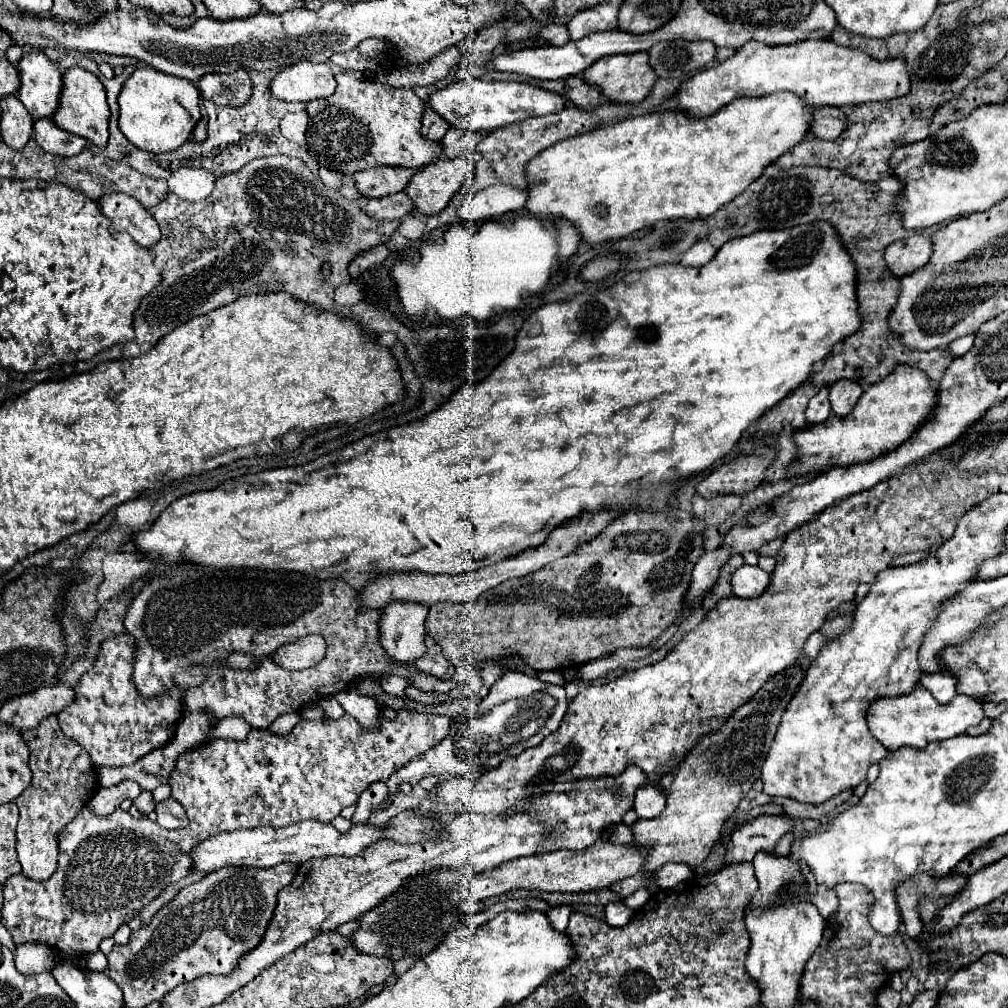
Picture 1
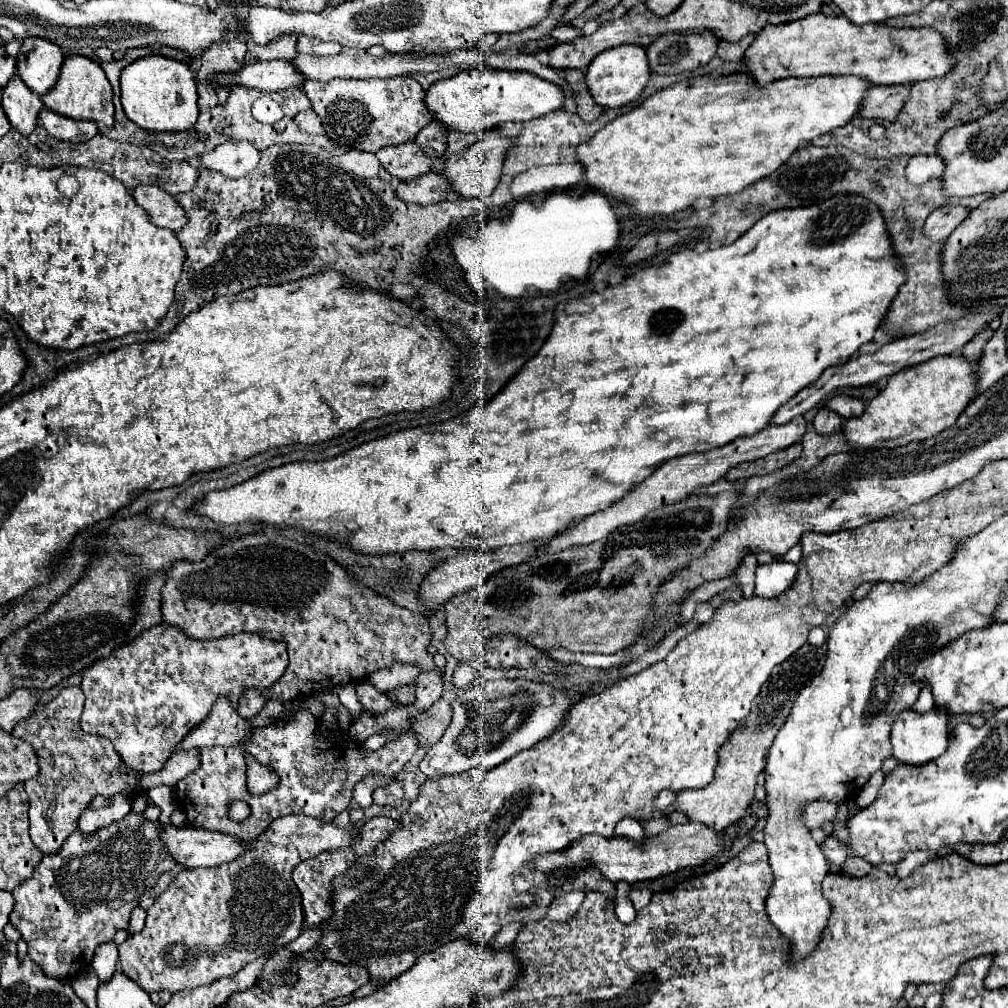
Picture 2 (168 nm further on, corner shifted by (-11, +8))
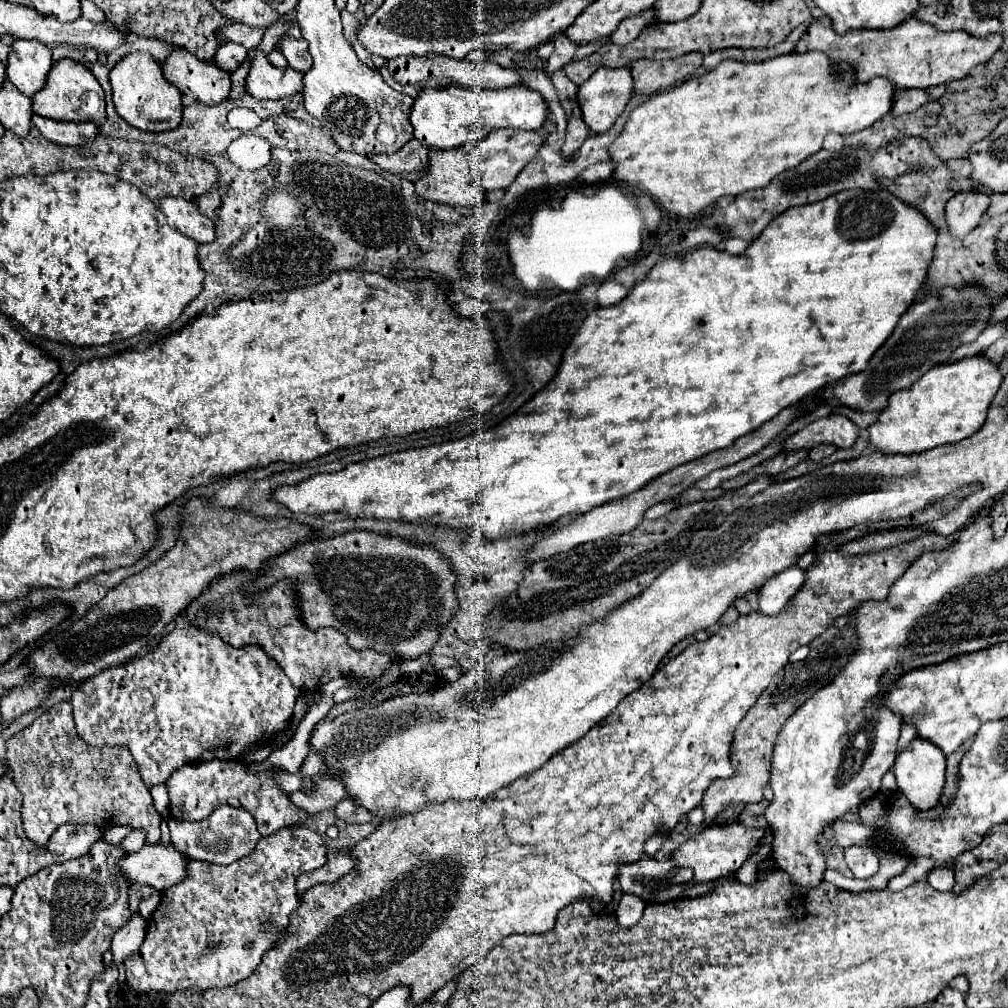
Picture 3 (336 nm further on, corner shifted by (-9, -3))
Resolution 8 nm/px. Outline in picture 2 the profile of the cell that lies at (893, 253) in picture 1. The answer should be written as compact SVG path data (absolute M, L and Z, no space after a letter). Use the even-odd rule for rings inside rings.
M963 205L939 207L927 217L923 231L931 241L945 241L947 235L955 231L955 227L967 217L969 211L971 207L963 207Z

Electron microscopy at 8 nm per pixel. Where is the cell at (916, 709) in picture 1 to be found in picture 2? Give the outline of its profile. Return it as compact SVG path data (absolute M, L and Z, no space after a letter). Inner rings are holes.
M911 709L903 711L897 721L893 723L891 743L893 743L893 757L905 765L925 765L947 751L947 719L945 711L929 711L929 713L913 713Z

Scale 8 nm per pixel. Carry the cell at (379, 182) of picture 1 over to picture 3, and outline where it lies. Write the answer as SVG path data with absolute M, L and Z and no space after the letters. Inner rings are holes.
M411 140L403 150L393 154L373 154L371 160L387 172L399 174L399 172L419 172L429 166L429 150L419 142Z

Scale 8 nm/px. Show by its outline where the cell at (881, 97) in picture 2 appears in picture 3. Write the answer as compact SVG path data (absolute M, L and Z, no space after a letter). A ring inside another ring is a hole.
M895 90L893 94L893 108L891 108L891 114L893 116L901 116L901 114L907 114L907 112L915 112L917 108L921 108L923 104L931 102L933 96L929 90Z

